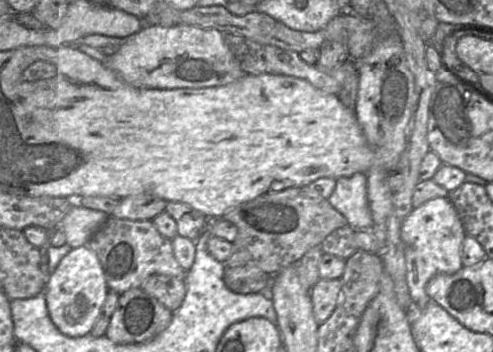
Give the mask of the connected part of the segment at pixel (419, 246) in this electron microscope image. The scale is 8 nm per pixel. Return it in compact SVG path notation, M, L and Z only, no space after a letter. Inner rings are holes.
M447 197L430 199L413 208L401 226L401 240L406 261L406 280L415 305L421 312L432 302L426 292L427 283L438 274L452 275L462 269L461 248L466 236L461 219Z

